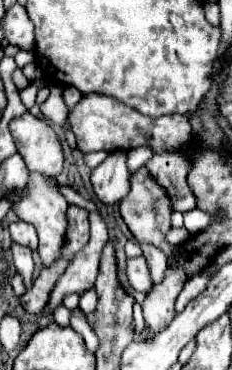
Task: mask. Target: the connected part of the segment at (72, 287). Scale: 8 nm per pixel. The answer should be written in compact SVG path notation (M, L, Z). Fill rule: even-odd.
M89 213L89 223L91 223L91 239L87 247L83 247L83 251L79 251L73 257L65 273L59 277L55 289L51 291L51 299L45 309L45 315L49 315L53 307L57 307L63 301L63 295L77 293L77 291L89 291L95 285L101 251L109 237L107 237L105 221L99 213Z

